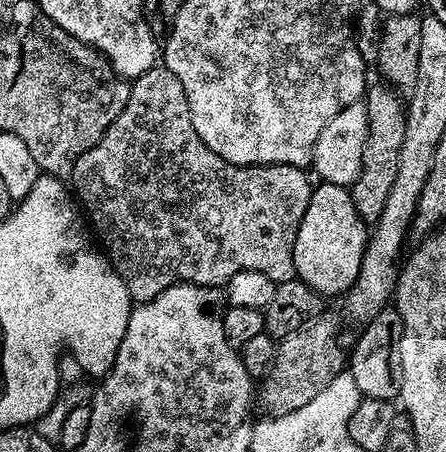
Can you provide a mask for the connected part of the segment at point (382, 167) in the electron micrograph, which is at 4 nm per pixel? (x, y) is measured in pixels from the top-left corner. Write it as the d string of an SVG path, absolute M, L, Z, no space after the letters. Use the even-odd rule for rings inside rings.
M384 82L370 83L363 97L367 110L367 142L363 146L363 158L359 178L351 185L355 210L365 220L366 225L376 224L379 214L383 214L383 205L387 202L387 194L391 194L391 185L395 182L395 170L399 166L399 150L403 150L403 134L405 133L405 114L407 104L397 89Z

